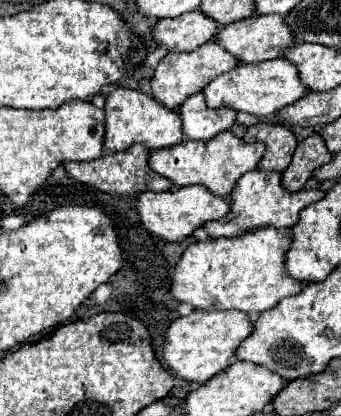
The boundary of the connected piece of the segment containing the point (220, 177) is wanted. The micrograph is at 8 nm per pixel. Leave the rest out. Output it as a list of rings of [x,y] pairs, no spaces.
[[[226,131],[226,133],[216,135],[216,139],[208,139],[208,143],[204,143],[204,141],[182,141],[174,147],[150,151],[148,165],[150,165],[150,169],[160,173],[162,177],[170,179],[174,187],[204,185],[208,191],[212,191],[212,195],[226,197],[232,191],[234,183],[244,173],[256,169],[262,155],[264,155],[262,143],[244,143],[242,139],[238,139],[230,131]]]

